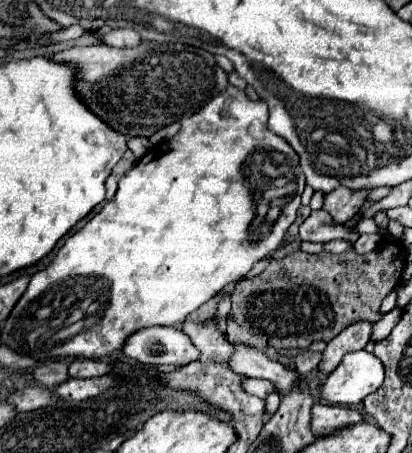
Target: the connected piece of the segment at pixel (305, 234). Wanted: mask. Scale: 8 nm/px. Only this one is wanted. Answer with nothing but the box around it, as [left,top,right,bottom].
[300,209,358,244]

